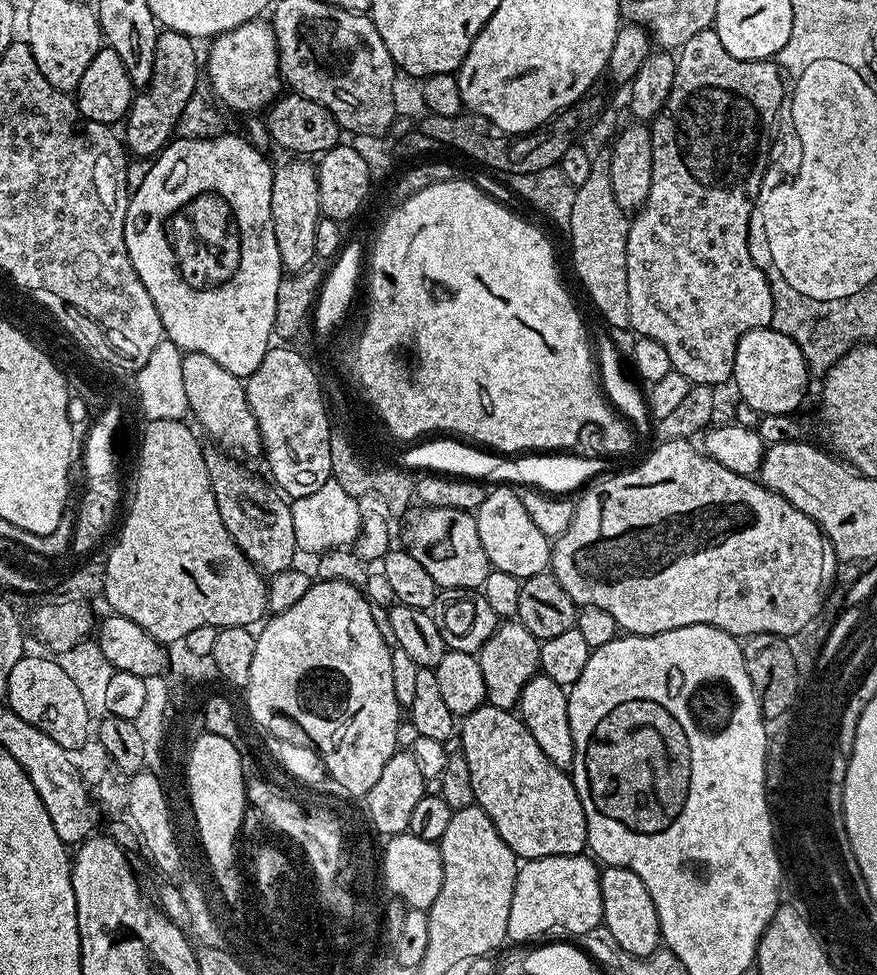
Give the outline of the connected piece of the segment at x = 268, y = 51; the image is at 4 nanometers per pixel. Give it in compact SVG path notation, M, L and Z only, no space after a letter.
M257 18L215 37L208 48L206 80L212 83L216 96L236 112L260 112L276 103L281 95L282 77L279 50L273 25Z

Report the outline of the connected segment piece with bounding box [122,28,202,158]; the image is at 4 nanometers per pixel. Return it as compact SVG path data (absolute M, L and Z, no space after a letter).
M169 28L157 31L152 82L146 92L148 100L133 99L123 125L122 140L133 157L155 157L177 131L179 116L183 114L186 102L197 95L196 83L202 80L202 64L196 61L196 48L192 44L195 44L193 37L181 32Z

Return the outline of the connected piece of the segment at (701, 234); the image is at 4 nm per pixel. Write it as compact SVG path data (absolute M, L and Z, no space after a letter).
M715 27L702 30L690 38L678 49L676 56L676 73L674 74L674 90L670 90L670 98L662 106L662 110L651 121L652 149L652 177L650 178L650 194L646 202L631 217L628 226L628 241L626 242L626 282L630 294L630 322L628 328L636 336L654 338L662 342L666 354L670 354L672 370L682 374L689 385L729 383L732 380L734 370L734 354L738 350L738 341L750 330L767 328L772 323L774 314L774 298L771 297L770 282L766 274L754 264L750 258L750 246L748 245L748 227L750 218L758 204L764 184L764 171L768 168L768 151L772 148L772 123L780 112L780 107L786 104L786 88L784 92L785 77L780 71L780 65L771 59L743 60L734 58L726 46L722 46L722 38L718 38Z

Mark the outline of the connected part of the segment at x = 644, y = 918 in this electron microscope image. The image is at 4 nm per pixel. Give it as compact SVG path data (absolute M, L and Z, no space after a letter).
M605 867L600 874L600 889L602 890L602 910L604 911L603 927L608 927L612 940L624 952L629 952L629 957L643 958L661 947L660 923L658 910L654 910L654 898L650 898L650 890L646 890L646 882L634 874L629 868Z

